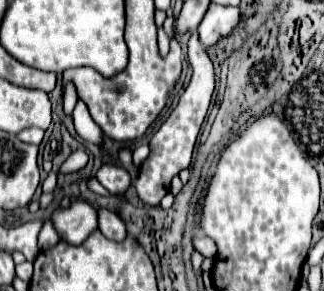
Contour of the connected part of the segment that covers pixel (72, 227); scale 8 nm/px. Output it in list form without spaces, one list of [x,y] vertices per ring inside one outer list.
[[[73,201],[67,209],[57,207],[49,219],[57,235],[71,245],[83,243],[97,229],[97,211],[87,201]]]

